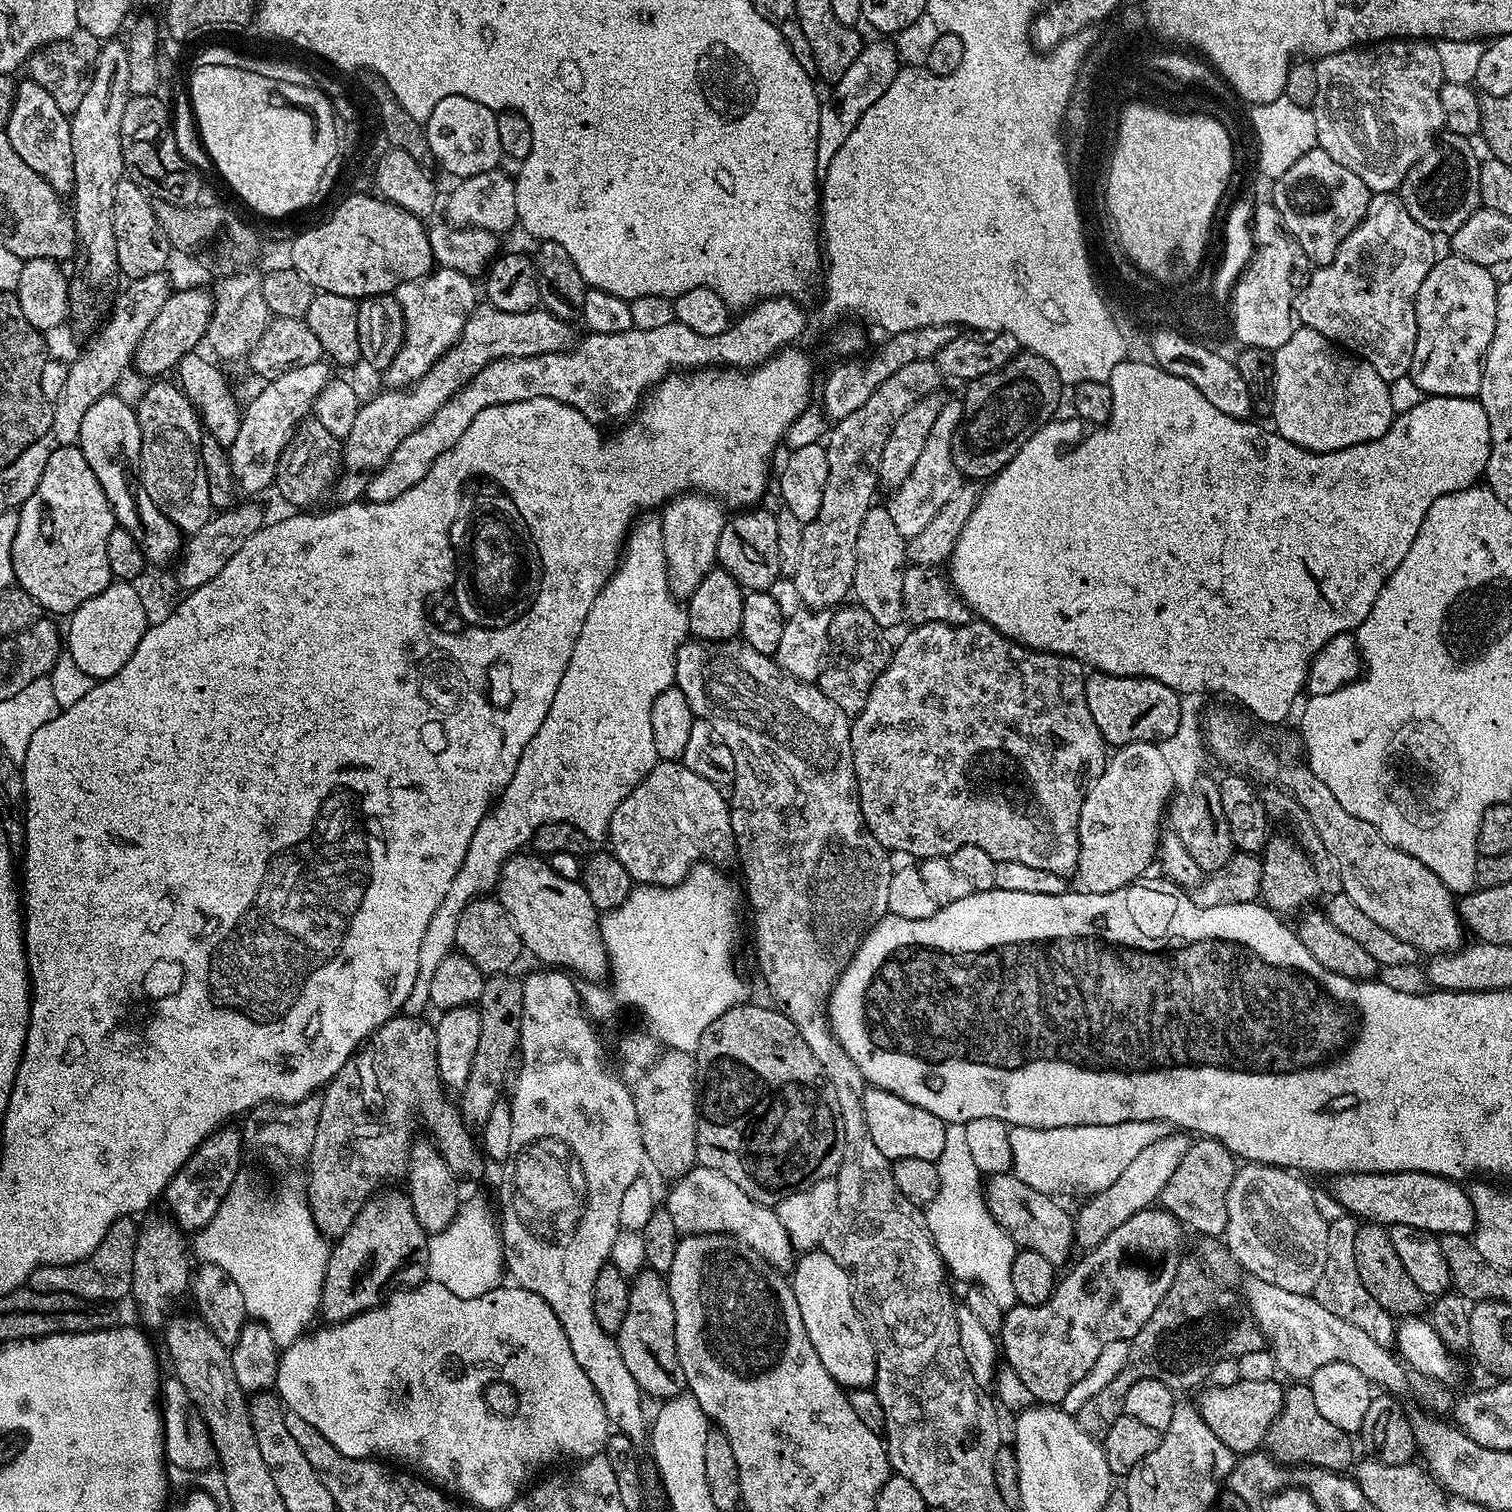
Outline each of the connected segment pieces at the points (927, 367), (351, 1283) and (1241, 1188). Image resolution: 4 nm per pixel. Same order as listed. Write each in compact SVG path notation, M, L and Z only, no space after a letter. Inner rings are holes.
M935 359L922 362L910 362L902 366L895 374L890 374L874 394L870 394L863 406L858 406L854 414L846 414L846 418L835 421L826 436L826 462L830 466L830 474L826 474L826 491L822 493L822 507L818 510L818 518L804 525L802 534L802 555L798 558L798 570L794 570L791 580L798 586L798 598L801 605L808 610L832 610L843 605L852 592L852 579L856 565L856 547L858 546L858 529L862 526L862 518L866 518L866 510L874 506L872 500L876 496L876 488L880 484L879 463L885 449L886 438L894 429L894 424L902 414L914 406L919 399L935 393L940 387L942 373Z
M381 1190L375 1193L371 1200L367 1200L362 1206L358 1218L354 1218L350 1230L342 1233L331 1245L319 1311L321 1317L325 1316L328 1319L325 1321L349 1320L366 1310L379 1308L389 1294L405 1288L414 1288L417 1284L425 1283L429 1279L429 1233L425 1232L424 1227L418 1222L418 1218L414 1218L414 1206L408 1201L407 1195L403 1191L388 1191Z
M1245 1163L1237 1171L1234 1182L1230 1182L1230 1194L1226 1194L1226 1230L1222 1237L1228 1253L1234 1257L1236 1263L1247 1275L1262 1278L1262 1282L1270 1282L1270 1286L1282 1286L1282 1290L1291 1292L1303 1292L1305 1294L1315 1293L1318 1278L1322 1278L1322 1270L1326 1266L1326 1234L1328 1233L1328 1220L1320 1213L1320 1208L1316 1205L1316 1196L1312 1193L1312 1188L1307 1184L1303 1175L1286 1168L1275 1168L1272 1164Z

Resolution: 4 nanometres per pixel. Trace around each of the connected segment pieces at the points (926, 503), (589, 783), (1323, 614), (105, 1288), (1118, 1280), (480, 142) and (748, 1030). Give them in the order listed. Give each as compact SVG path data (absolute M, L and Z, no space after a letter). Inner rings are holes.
M950 399L941 406L941 412L931 427L926 446L919 455L918 462L915 463L909 477L906 478L899 488L891 493L892 501L886 504L888 513L894 518L894 526L904 537L922 534L922 530L930 524L934 514L950 502L950 498L960 489L962 477L960 471L954 466L952 457L952 439L957 428L960 427L964 418L964 406L959 399Z
M641 515L625 539L616 571L605 581L590 606L590 614L586 614L586 622L582 622L582 630L574 642L574 654L570 654L562 682L558 682L558 690L554 693L554 702L550 702L550 710L546 718L542 718L542 726L538 726L538 734L534 734L534 738L530 738L522 750L514 778L510 778L482 822L478 822L478 830L474 830L474 838L470 838L466 858L462 858L462 866L458 874L454 874L450 890L446 890L438 910L434 910L430 926L426 926L422 946L418 949L418 988L421 993L427 994L442 958L456 948L456 923L462 910L472 900L495 889L504 861L509 856L517 855L523 849L520 847L531 841L537 828L546 823L570 822L578 826L578 830L582 830L590 842L603 841L607 837L614 810L622 806L625 798L658 763L654 750L654 730L650 730L650 714L656 699L666 689L673 687L676 651L689 636L688 613L681 601L672 595L668 585L660 516Z
M1126 358L1114 366L1114 374L1106 381L1112 391L1114 406L1112 407L1112 417L1108 423L1103 426L1093 427L1092 432L1084 436L1081 421L1076 418L1072 420L1053 419L1051 422L1040 428L1031 438L1020 447L1014 454L1014 458L1008 465L1002 468L997 476L991 477L987 481L986 487L981 491L980 501L974 506L966 526L962 526L962 534L958 542L953 546L952 555L947 561L947 575L950 577L951 587L955 595L959 596L973 613L981 620L987 620L990 626L994 626L1004 636L1015 640L1024 645L1025 648L1034 648L1038 652L1053 652L1059 656L1073 656L1075 660L1083 662L1089 669L1115 676L1145 676L1154 678L1162 682L1162 686L1170 686L1170 690L1181 694L1190 692L1229 692L1246 711L1252 716L1257 716L1264 724L1280 724L1288 716L1288 711L1292 708L1292 703L1296 700L1296 695L1302 692L1304 682L1308 677L1308 667L1314 658L1314 654L1334 638L1334 634L1343 632L1352 632L1360 627L1360 623L1370 614L1382 586L1388 581L1388 576L1406 558L1407 551L1414 542L1418 534L1418 526L1422 526L1422 518L1426 518L1426 510L1440 496L1445 496L1451 492L1457 492L1463 488L1471 488L1477 483L1476 480L1485 475L1488 459L1490 458L1490 418L1486 418L1486 410L1480 405L1479 399L1471 396L1428 396L1423 398L1413 409L1399 413L1393 419L1392 424L1382 434L1382 438L1374 438L1365 444L1355 444L1349 448L1340 448L1336 452L1312 452L1308 448L1300 448L1294 442L1282 438L1275 430L1263 428L1263 423L1251 424L1251 419L1235 420L1230 418L1230 414L1222 414L1222 410L1217 410L1212 403L1205 398L1202 390L1198 390L1186 378L1178 378L1166 370L1162 370L1154 362L1144 360L1132 360Z
M123 1216L110 1226L106 1238L85 1260L77 1264L61 1264L35 1268L28 1276L27 1287L38 1294L70 1294L77 1300L117 1302L132 1291L134 1274L134 1246L138 1224L133 1217Z
M1162 1206L1144 1208L1131 1216L1122 1226L1114 1229L1097 1248L1085 1251L1080 1261L1075 1261L1074 1268L1059 1277L1056 1291L1052 1293L1042 1306L1026 1306L1015 1303L1007 1309L1004 1321L998 1333L998 1344L1007 1367L1022 1378L1026 1390L1030 1390L1033 1401L1044 1406L1063 1405L1066 1393L1086 1375L1098 1354L1102 1354L1102 1346L1106 1342L1127 1340L1131 1342L1150 1322L1150 1314L1158 1310L1158 1302L1166 1298L1166 1290L1176 1277L1176 1271L1182 1259L1180 1239L1185 1229L1174 1214L1170 1214Z
M441 96L432 106L430 118L424 124L424 133L432 151L433 161L441 164L455 178L473 176L500 168L502 153L498 142L497 113L465 96Z
M756 1003L739 1004L726 1010L722 1018L714 1018L696 1047L696 1164L718 1170L759 1204L775 1206L782 1198L814 1186L814 1182L833 1179L840 1170L844 1137L834 1086L798 1034L798 1026L779 1008L763 1008Z

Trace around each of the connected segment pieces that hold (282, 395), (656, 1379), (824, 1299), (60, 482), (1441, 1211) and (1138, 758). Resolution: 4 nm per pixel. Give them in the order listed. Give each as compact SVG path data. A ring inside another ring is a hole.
M317 362L298 366L298 370L286 370L286 374L267 381L263 385L265 388L248 405L243 405L238 438L227 445L230 466L241 493L264 492L273 487L284 447L292 440L300 421L313 411L318 393L328 385L330 373L327 367L327 363Z
M645 1270L631 1281L630 1306L626 1306L626 1318L618 1333L618 1343L622 1362L626 1362L630 1374L634 1374L634 1382L638 1382L641 1393L657 1396L657 1401L665 1402L685 1391L682 1366L678 1362L674 1342L674 1302L670 1302L668 1281L661 1273Z
M823 1250L803 1253L795 1261L790 1272L790 1283L794 1298L798 1298L798 1310L802 1313L802 1326L810 1334L822 1366L830 1378L845 1390L863 1388L874 1380L874 1353L872 1338L866 1334L864 1321L858 1318L856 1299L850 1294L847 1272L840 1269L838 1262Z
M80 447L59 448L50 454L50 462L46 462L46 470L42 470L38 490L26 498L18 511L18 530L12 543L12 575L18 587L40 603L45 613L70 614L78 610L82 602L94 598L94 594L102 594L102 590L113 583L110 562L106 562L106 542L110 538L110 530L118 526L116 515L112 513L110 502L106 494L102 494L102 486L98 486L98 478L94 478L94 470L90 470Z
M1346 1172L1335 1177L1332 1192L1345 1213L1364 1222L1391 1226L1414 1226L1423 1232L1433 1234L1462 1234L1468 1236L1476 1231L1474 1206L1468 1197L1468 1189L1463 1183L1447 1180L1425 1172Z
M1139 740L1133 744L1121 744L1113 752L1116 753L1107 757L1103 774L1091 781L1089 788L1092 789L1084 792L1084 801L1080 807L1080 853L1075 875L1080 876L1079 887L1086 892L1109 892L1124 888L1141 879L1151 864L1153 867L1162 835L1160 819L1165 819L1166 809L1177 787L1178 776L1174 766L1166 762L1162 750L1155 743Z

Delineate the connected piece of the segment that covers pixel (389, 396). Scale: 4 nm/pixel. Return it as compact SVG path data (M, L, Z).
M487 302L477 303L474 311L468 316L466 326L462 326L462 334L454 342L454 346L450 350L446 350L446 354L442 354L442 358L438 358L438 362L434 362L434 366L430 366L430 370L425 376L418 378L406 388L388 388L383 390L384 392L378 393L373 400L365 399L361 403L358 414L354 414L354 426L350 426L350 434L343 437L342 440L342 467L335 484L330 489L331 495L333 497L336 495L335 503L337 505L357 503L367 493L370 478L374 478L374 474L378 474L378 470L382 470L382 466L386 466L386 462L390 462L394 450L398 450L398 446L402 444L402 438L408 438L414 430L422 427L427 420L431 420L433 414L455 392L462 390L462 386L466 386L466 382L470 382L470 378L474 378L474 374L478 374L478 370L482 370L490 362L502 358L524 358L538 354L569 351L578 340L578 336L572 333L572 328L573 325L569 321L550 314L548 309L543 306L531 308L529 312L522 314L506 314L506 310L498 310Z

